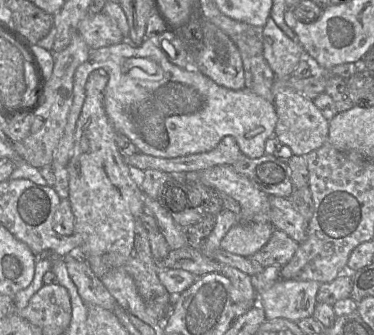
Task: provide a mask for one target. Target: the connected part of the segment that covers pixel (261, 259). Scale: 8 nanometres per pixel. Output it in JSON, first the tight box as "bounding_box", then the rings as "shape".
{"bounding_box":[250,229,300,269],"shape":[[[274,229],[268,243],[250,258],[264,269],[270,266],[284,266],[287,264],[300,244],[281,230]]]}

